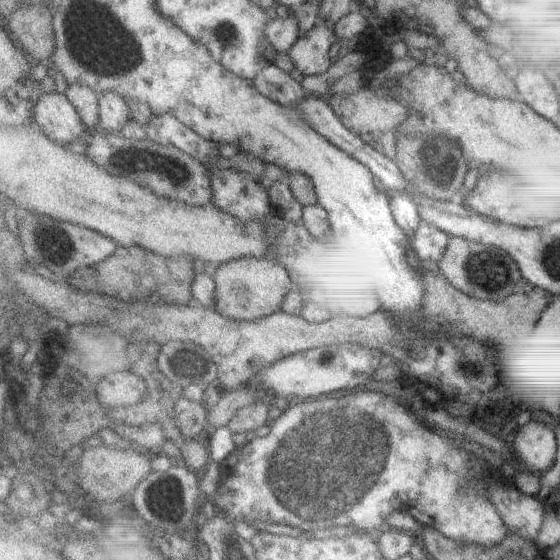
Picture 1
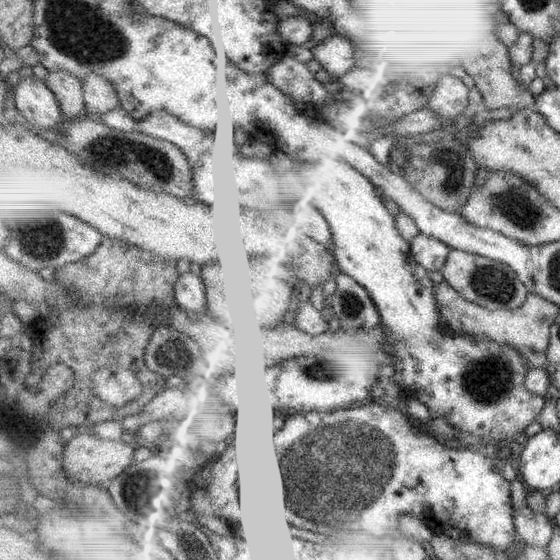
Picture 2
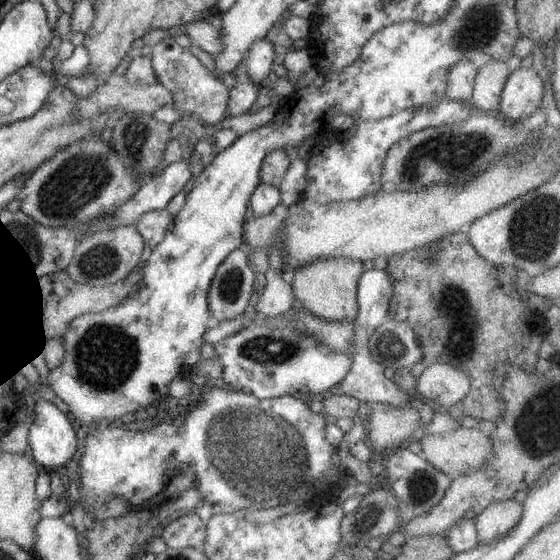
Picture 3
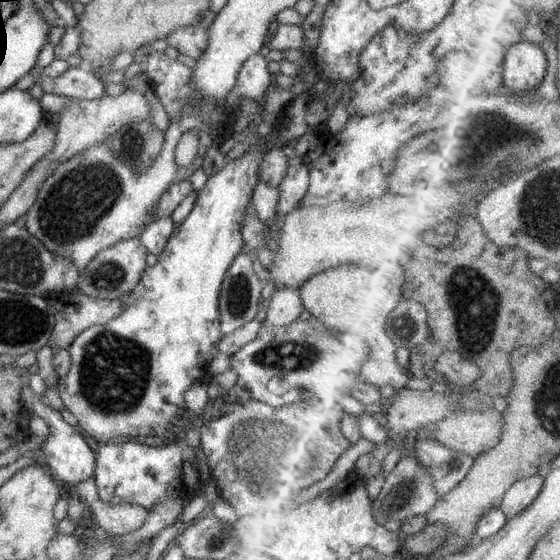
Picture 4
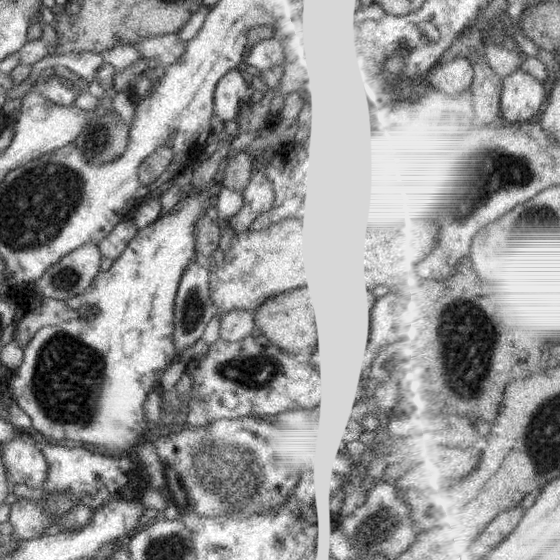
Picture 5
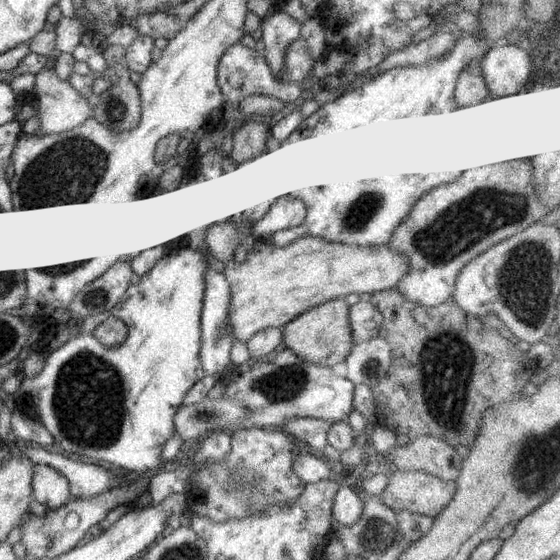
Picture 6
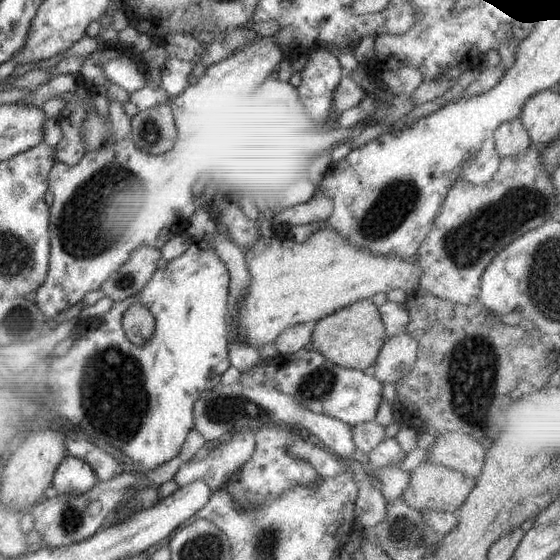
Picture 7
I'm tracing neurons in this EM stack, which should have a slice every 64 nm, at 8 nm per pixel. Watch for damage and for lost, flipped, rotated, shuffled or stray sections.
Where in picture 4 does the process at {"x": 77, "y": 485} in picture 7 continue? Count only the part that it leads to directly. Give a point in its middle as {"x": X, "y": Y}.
{"x": 68, "y": 457}

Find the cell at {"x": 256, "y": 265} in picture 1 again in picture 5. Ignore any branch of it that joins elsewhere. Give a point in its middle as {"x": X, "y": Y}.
{"x": 290, "y": 322}

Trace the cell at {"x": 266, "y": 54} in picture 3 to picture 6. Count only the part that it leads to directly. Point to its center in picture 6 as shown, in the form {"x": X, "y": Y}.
{"x": 241, "y": 71}

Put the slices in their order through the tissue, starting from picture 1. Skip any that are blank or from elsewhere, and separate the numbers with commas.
1, 2, 3, 4, 5, 6, 7

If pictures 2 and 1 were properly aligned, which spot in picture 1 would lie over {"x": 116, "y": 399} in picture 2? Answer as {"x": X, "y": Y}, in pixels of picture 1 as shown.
{"x": 133, "y": 409}

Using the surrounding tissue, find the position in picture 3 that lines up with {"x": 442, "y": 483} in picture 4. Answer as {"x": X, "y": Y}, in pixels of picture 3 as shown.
{"x": 419, "y": 501}

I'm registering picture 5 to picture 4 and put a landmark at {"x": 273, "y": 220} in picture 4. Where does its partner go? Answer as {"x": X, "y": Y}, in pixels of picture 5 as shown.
{"x": 232, "y": 233}

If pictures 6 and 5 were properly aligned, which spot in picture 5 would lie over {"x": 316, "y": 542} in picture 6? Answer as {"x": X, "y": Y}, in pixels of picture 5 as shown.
{"x": 311, "y": 532}

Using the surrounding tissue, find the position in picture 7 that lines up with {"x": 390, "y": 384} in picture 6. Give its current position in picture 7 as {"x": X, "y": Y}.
{"x": 414, "y": 384}

